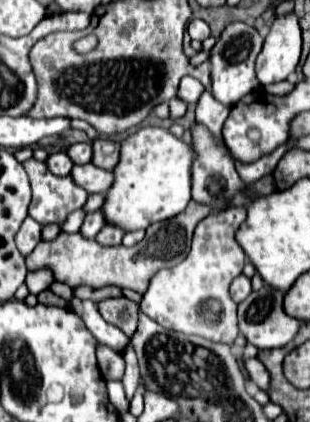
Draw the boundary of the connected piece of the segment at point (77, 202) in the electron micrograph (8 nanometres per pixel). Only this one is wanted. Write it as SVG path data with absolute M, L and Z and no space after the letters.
M33 157L27 159L23 167L29 175L31 189L33 189L29 215L41 225L55 223L63 227L67 215L85 205L89 193L81 185L77 185L71 175L67 177L53 175L47 163L37 161Z

